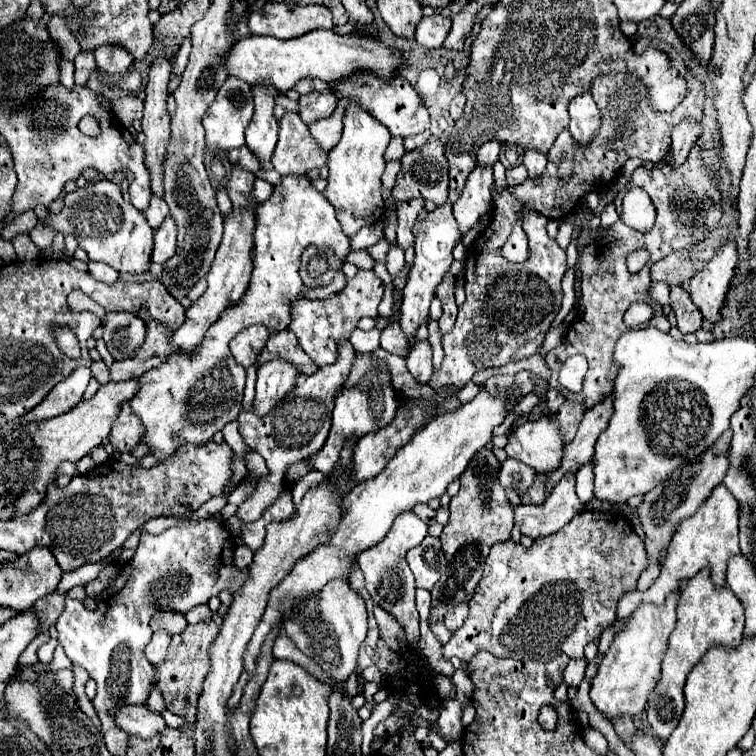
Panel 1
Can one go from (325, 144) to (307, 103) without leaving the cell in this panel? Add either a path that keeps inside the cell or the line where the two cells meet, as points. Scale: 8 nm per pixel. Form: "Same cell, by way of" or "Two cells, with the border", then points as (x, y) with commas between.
Two cells, with the border (308, 125), (331, 116), (336, 109), (338, 100)

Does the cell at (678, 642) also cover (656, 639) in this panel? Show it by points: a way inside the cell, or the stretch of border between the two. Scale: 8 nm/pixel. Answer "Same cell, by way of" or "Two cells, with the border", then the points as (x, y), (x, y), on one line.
Two cells, with the border (643, 715), (647, 708), (649, 695), (654, 691), (658, 683), (661, 661), (667, 650), (668, 638), (677, 622), (676, 606), (679, 592)

